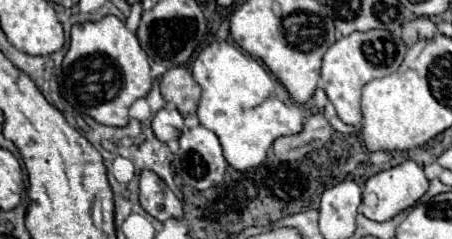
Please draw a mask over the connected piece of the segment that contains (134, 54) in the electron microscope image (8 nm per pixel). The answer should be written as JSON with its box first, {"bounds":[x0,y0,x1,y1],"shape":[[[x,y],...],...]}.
{"bounds":[59,16,151,126],"shape":[[[105,16],[105,18],[99,20],[99,22],[75,24],[75,26],[71,28],[69,50],[67,50],[65,58],[63,58],[63,76],[65,76],[65,80],[61,80],[61,84],[59,84],[59,88],[61,88],[61,96],[63,96],[63,98],[65,98],[65,100],[67,100],[77,112],[91,116],[93,120],[97,120],[99,124],[105,124],[105,126],[127,126],[127,122],[129,122],[129,106],[131,106],[137,98],[147,96],[147,92],[151,90],[151,74],[149,74],[149,60],[147,60],[147,54],[139,48],[139,40],[137,40],[137,36],[135,36],[133,32],[129,32],[129,30],[125,28],[125,24],[123,24],[119,18],[115,18],[115,16]]]}

